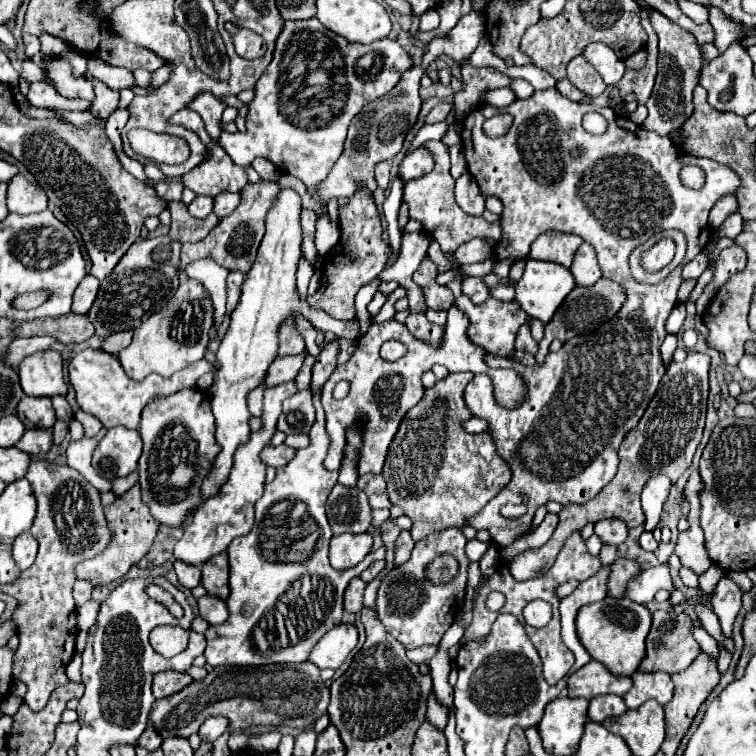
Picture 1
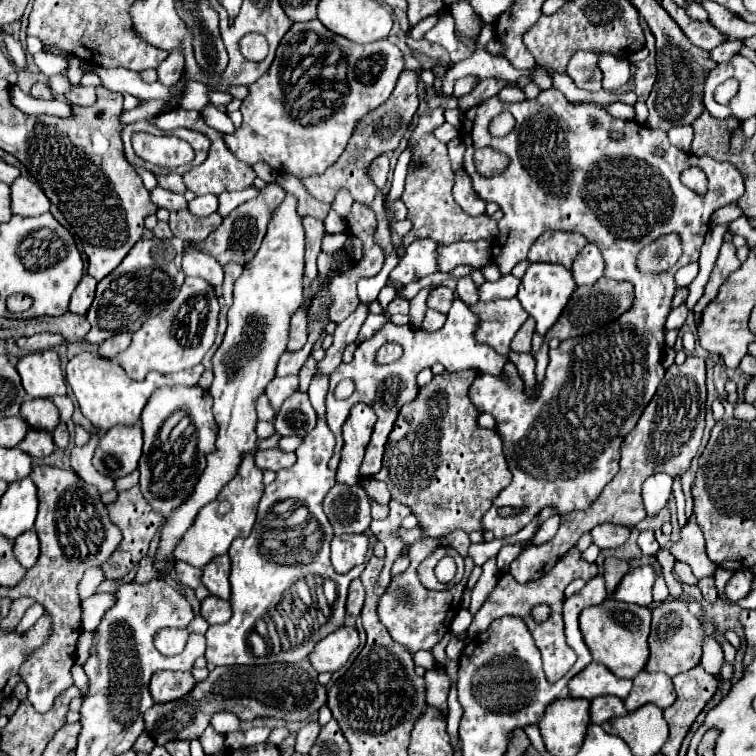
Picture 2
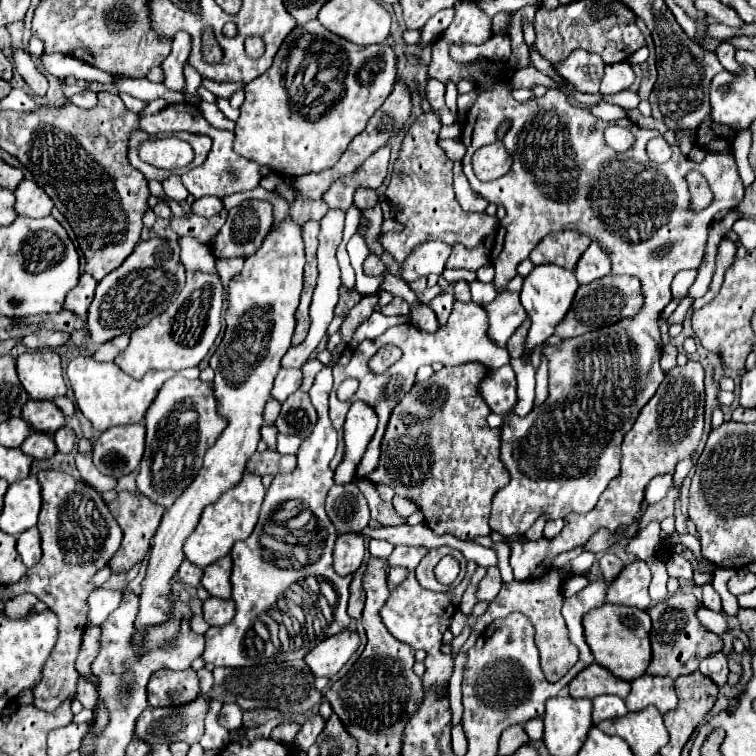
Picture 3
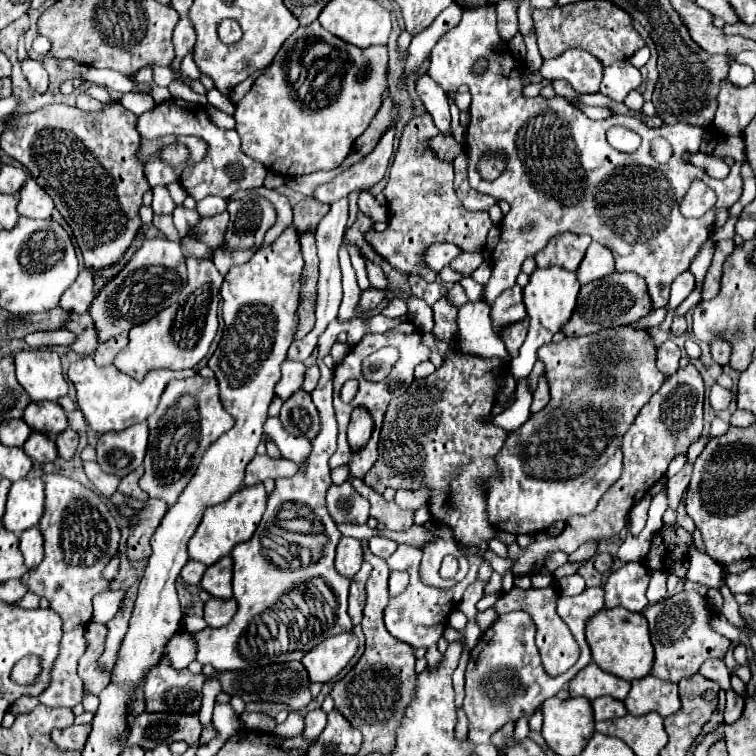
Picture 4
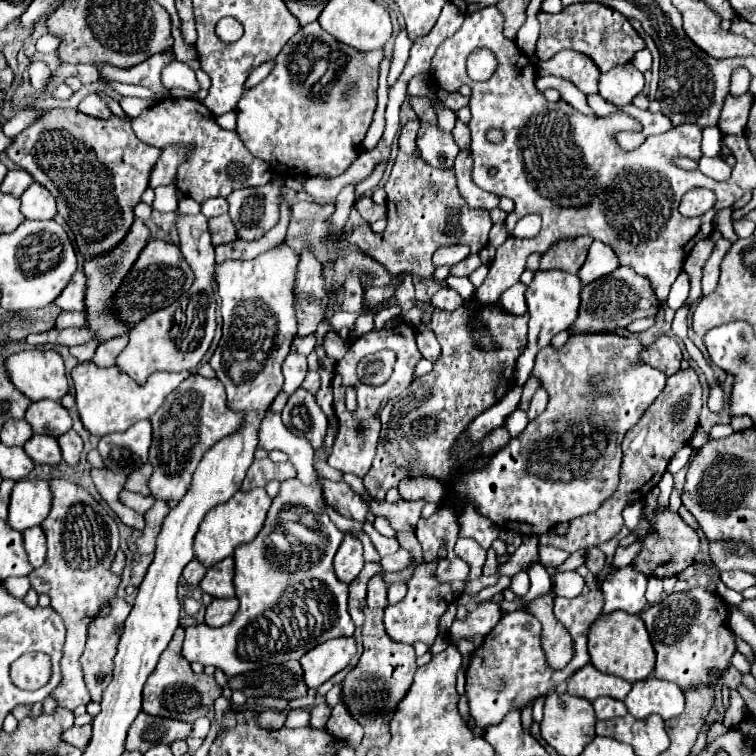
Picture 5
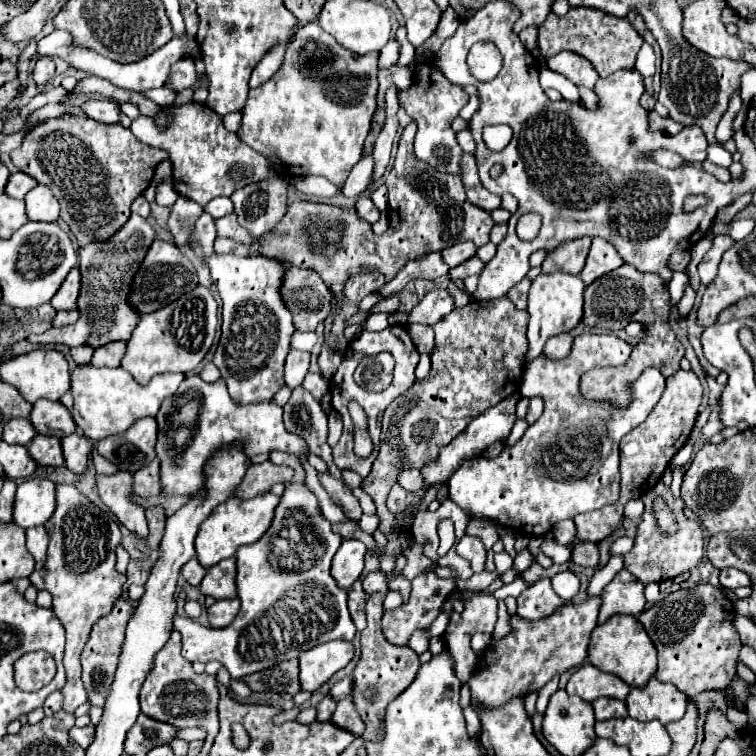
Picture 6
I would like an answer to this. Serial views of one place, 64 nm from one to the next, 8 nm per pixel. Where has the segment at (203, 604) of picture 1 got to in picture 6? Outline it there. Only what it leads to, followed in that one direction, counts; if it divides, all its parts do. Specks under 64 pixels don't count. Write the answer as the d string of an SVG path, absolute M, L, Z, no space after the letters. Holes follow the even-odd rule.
M232 598L232 600L216 600L210 608L208 608L208 622L212 628L224 628L228 626L234 616L238 614L240 608L240 600Z

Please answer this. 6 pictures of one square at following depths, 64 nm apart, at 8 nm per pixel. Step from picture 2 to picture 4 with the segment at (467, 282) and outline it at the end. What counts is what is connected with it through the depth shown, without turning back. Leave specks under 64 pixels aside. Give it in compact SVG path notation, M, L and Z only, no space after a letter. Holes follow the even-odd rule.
M454 284L454 286L448 290L446 296L450 298L450 302L452 302L454 306L462 306L462 304L468 302L468 296L466 296L466 292L464 292L464 288L462 288L460 284Z

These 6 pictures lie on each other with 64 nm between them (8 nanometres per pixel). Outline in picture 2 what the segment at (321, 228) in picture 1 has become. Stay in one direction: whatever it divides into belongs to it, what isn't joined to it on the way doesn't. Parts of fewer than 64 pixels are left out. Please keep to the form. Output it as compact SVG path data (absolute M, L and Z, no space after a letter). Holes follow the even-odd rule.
M324 232L324 236L322 236L322 250L328 252L328 254L334 254L336 250L340 250L346 244L346 240L348 240L348 236L344 232L340 232L340 234Z

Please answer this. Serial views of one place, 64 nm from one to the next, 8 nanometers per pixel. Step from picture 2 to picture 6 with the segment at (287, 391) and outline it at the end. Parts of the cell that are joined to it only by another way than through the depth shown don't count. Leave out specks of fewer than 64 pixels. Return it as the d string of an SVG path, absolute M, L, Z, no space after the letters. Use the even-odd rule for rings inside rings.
M298 350L288 352L286 366L284 366L284 380L290 390L302 384L308 372L308 364L310 364L310 352L298 352Z

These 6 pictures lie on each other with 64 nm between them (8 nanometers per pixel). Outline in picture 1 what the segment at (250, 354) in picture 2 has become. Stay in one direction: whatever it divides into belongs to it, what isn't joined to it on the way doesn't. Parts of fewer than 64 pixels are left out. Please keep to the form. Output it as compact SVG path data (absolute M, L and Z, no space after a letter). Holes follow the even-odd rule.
M284 190L276 194L276 202L272 210L266 214L266 236L258 248L258 258L252 264L246 280L242 284L242 296L236 310L230 316L230 328L218 348L218 370L214 384L210 386L210 402L216 418L216 442L222 446L216 456L212 474L202 484L204 498L216 496L218 488L228 480L232 468L232 454L238 444L246 442L250 436L248 418L250 412L246 408L246 394L260 386L270 362L276 358L276 330L280 322L284 322L294 310L302 312L311 324L323 332L331 331L340 338L355 340L359 337L360 323L358 319L348 321L336 320L322 310L310 310L308 302L302 302L296 290L296 268L300 260L300 194L294 190Z

